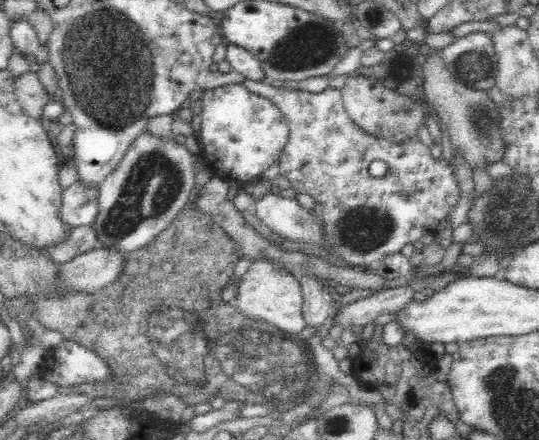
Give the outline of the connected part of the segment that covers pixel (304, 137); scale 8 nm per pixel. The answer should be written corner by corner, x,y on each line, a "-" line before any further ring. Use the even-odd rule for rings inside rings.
245,79
242,83
247,90
264,96
276,104
288,120
290,133
287,144
280,154
278,163
280,175
289,181
293,191
315,199
314,210
323,221
325,241
347,264
375,273
383,259
401,252
404,246
412,245
426,235
433,234
435,228
446,219
460,200
460,188
453,164
449,164
442,156
434,158
427,145
415,134
413,136
409,134
407,140
400,143
369,134
357,126
348,115
339,89
327,87
323,92
315,94
298,88
289,90
283,86
275,87
261,80
254,82
-
373,160
383,160
387,163
387,173
381,178
373,178
369,174
369,164

